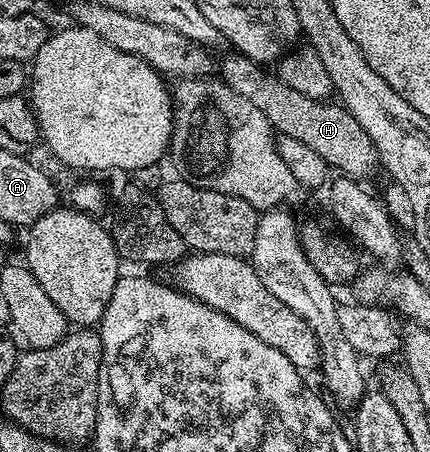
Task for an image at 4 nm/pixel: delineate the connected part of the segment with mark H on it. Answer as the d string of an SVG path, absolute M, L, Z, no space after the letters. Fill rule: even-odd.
M230 52L223 62L220 62L220 78L231 86L244 100L250 101L255 108L260 108L279 135L292 138L299 147L307 146L326 161L331 171L339 170L339 175L355 180L367 180L374 173L379 173L380 163L374 141L360 128L360 120L352 116L350 111L341 104L330 100L315 100L304 96L304 92L296 92L296 88L288 88L269 69L263 68L250 58L237 52Z

